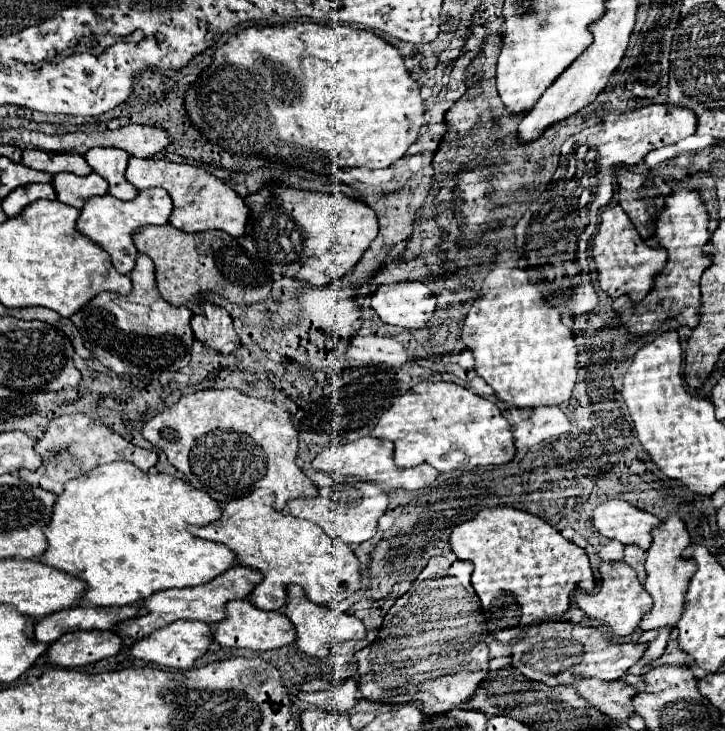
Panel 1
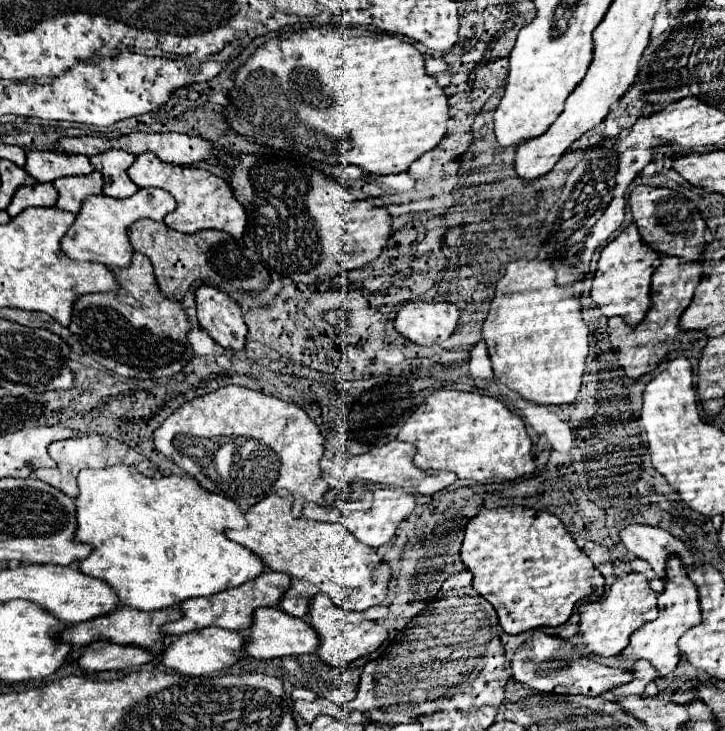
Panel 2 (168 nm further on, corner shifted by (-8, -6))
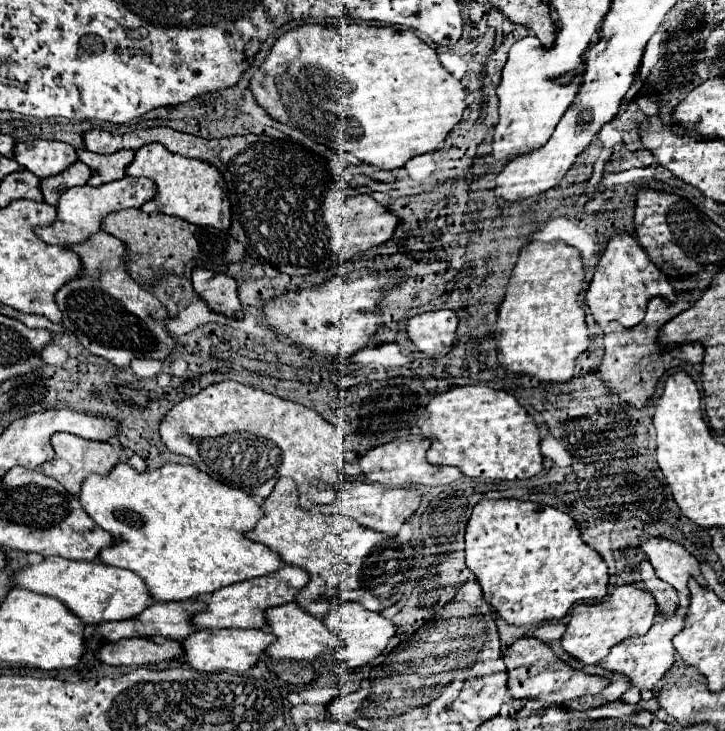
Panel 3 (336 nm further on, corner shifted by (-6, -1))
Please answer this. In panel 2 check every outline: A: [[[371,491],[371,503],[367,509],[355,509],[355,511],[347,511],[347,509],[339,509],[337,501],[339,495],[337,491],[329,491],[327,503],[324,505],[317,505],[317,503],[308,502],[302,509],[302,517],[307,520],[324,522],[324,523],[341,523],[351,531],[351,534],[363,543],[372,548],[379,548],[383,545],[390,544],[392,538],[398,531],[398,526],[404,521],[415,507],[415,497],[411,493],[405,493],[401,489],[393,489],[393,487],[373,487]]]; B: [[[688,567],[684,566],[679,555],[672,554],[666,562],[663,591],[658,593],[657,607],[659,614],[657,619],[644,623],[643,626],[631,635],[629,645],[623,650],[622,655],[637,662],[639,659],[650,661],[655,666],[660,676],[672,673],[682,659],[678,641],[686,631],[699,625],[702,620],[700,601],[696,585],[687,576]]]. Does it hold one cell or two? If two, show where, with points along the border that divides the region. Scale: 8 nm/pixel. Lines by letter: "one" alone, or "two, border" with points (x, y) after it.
A: one
B: one

